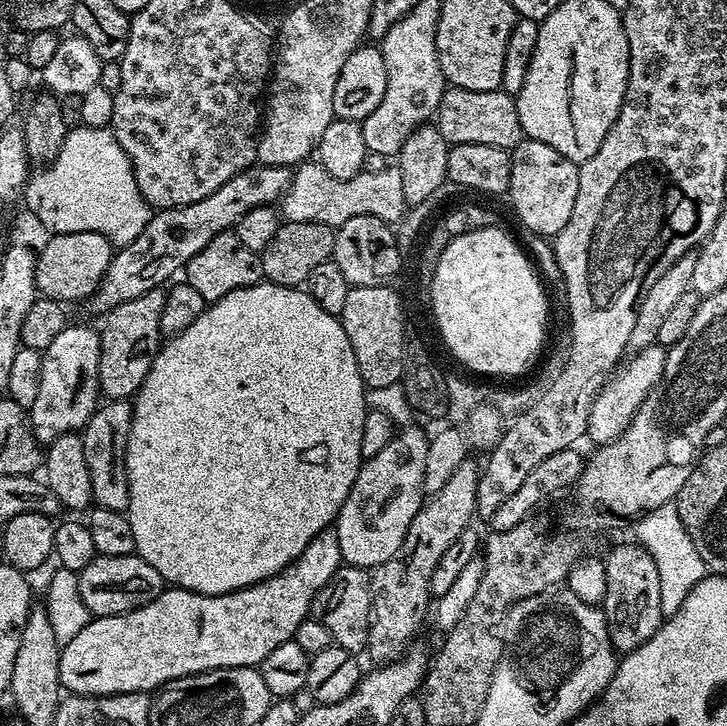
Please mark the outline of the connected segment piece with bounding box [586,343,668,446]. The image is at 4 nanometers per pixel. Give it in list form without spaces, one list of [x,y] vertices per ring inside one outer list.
[[[659,343],[651,344],[629,355],[623,364],[604,381],[600,393],[596,395],[590,406],[586,436],[589,441],[593,440],[593,445],[609,444],[618,439],[630,426],[638,406],[646,402],[646,394],[650,394],[650,390],[654,390],[654,386],[662,378],[662,370],[666,366],[667,357],[667,347]]]

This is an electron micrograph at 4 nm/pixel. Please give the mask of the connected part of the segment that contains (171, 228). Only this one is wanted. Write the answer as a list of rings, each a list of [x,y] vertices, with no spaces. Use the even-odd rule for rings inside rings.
[[[257,163],[234,174],[230,182],[222,182],[222,186],[218,186],[214,194],[202,198],[202,202],[157,211],[134,242],[115,249],[102,282],[90,297],[93,310],[97,314],[106,313],[122,302],[130,302],[130,298],[139,298],[150,290],[167,285],[173,279],[171,276],[175,272],[177,275],[190,262],[190,258],[194,258],[194,254],[210,242],[210,238],[219,232],[235,229],[246,210],[254,210],[254,206],[275,205],[283,200],[292,181],[292,173],[291,167]]]

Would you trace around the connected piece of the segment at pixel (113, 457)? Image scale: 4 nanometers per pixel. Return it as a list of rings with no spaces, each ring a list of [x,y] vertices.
[[[104,400],[82,429],[86,466],[90,466],[90,490],[97,508],[127,513],[130,482],[126,474],[126,442],[132,425],[132,400]]]

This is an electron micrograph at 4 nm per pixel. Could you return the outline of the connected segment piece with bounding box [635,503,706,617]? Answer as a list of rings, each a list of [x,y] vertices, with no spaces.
[[[675,503],[663,504],[645,512],[635,524],[635,539],[650,553],[658,566],[662,610],[665,617],[673,616],[682,602],[686,602],[686,594],[690,594],[690,590],[694,590],[694,586],[698,586],[698,582],[706,575],[704,560],[698,554],[690,534],[686,534],[686,526],[682,526],[682,518]]]

